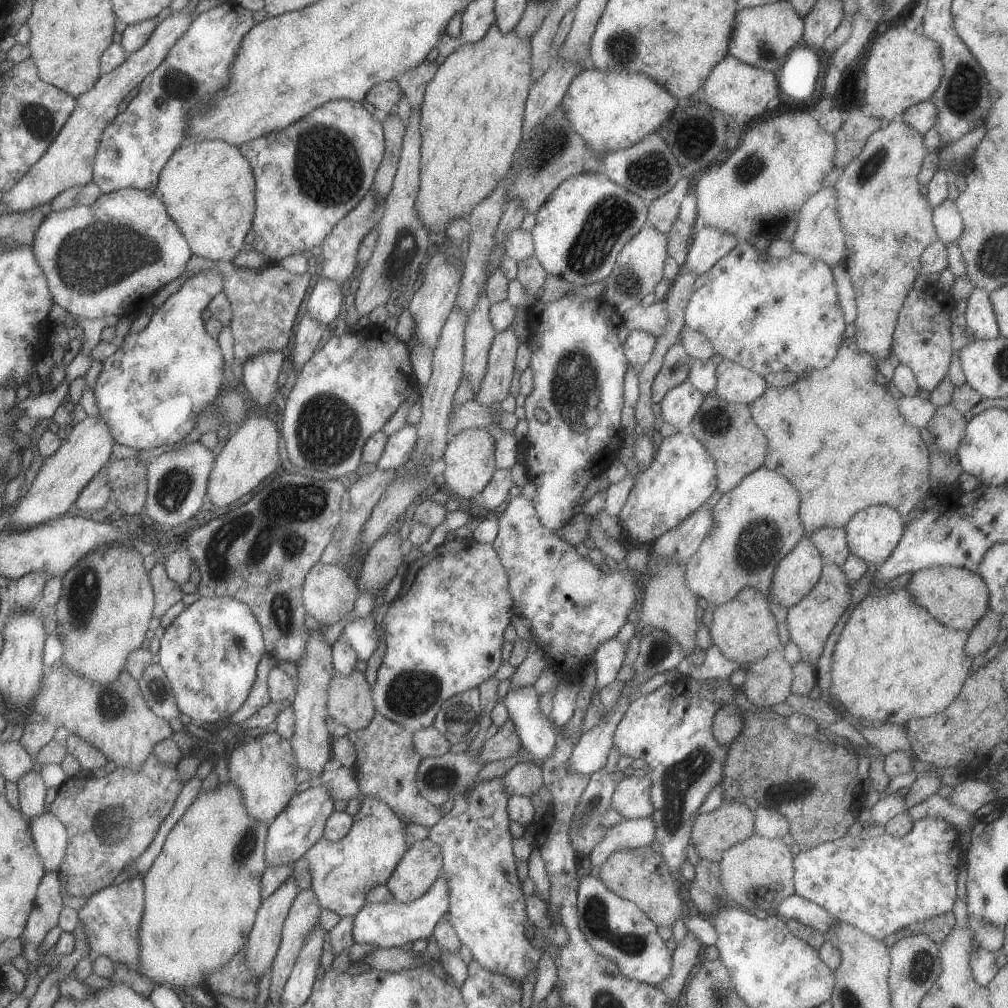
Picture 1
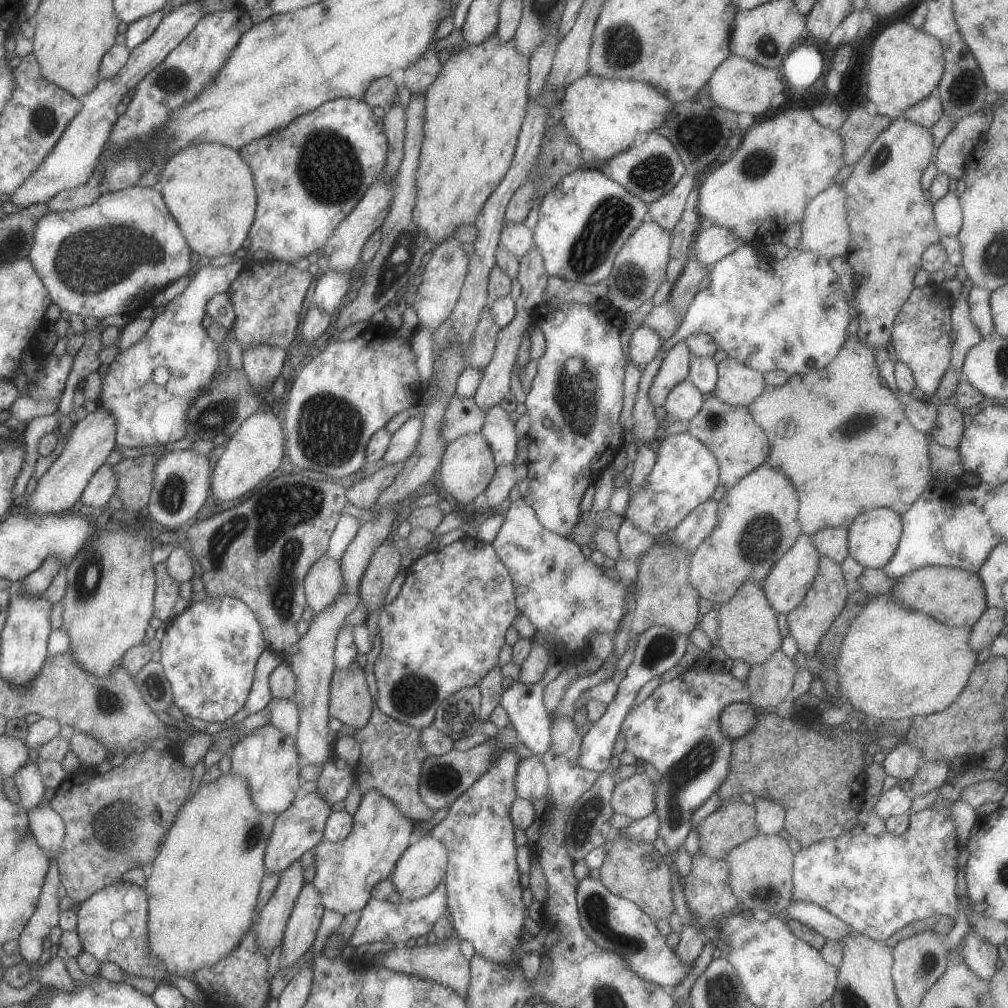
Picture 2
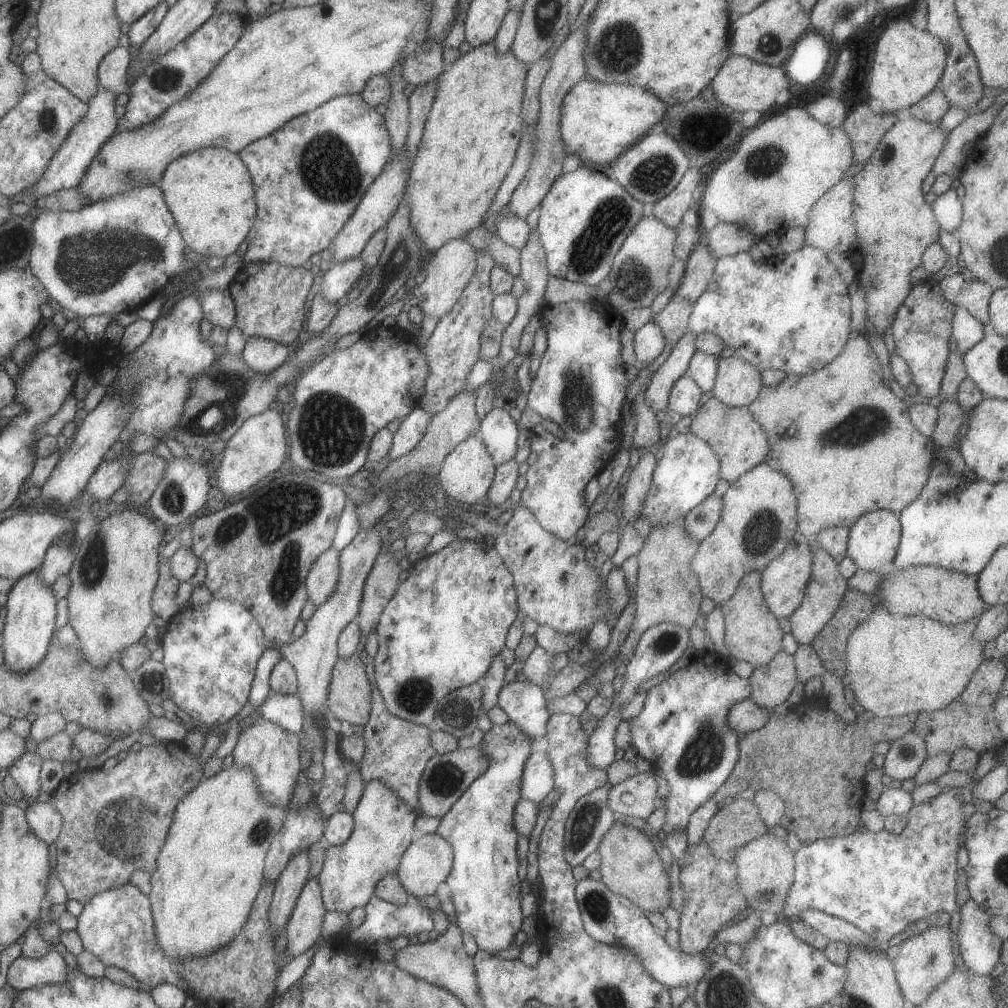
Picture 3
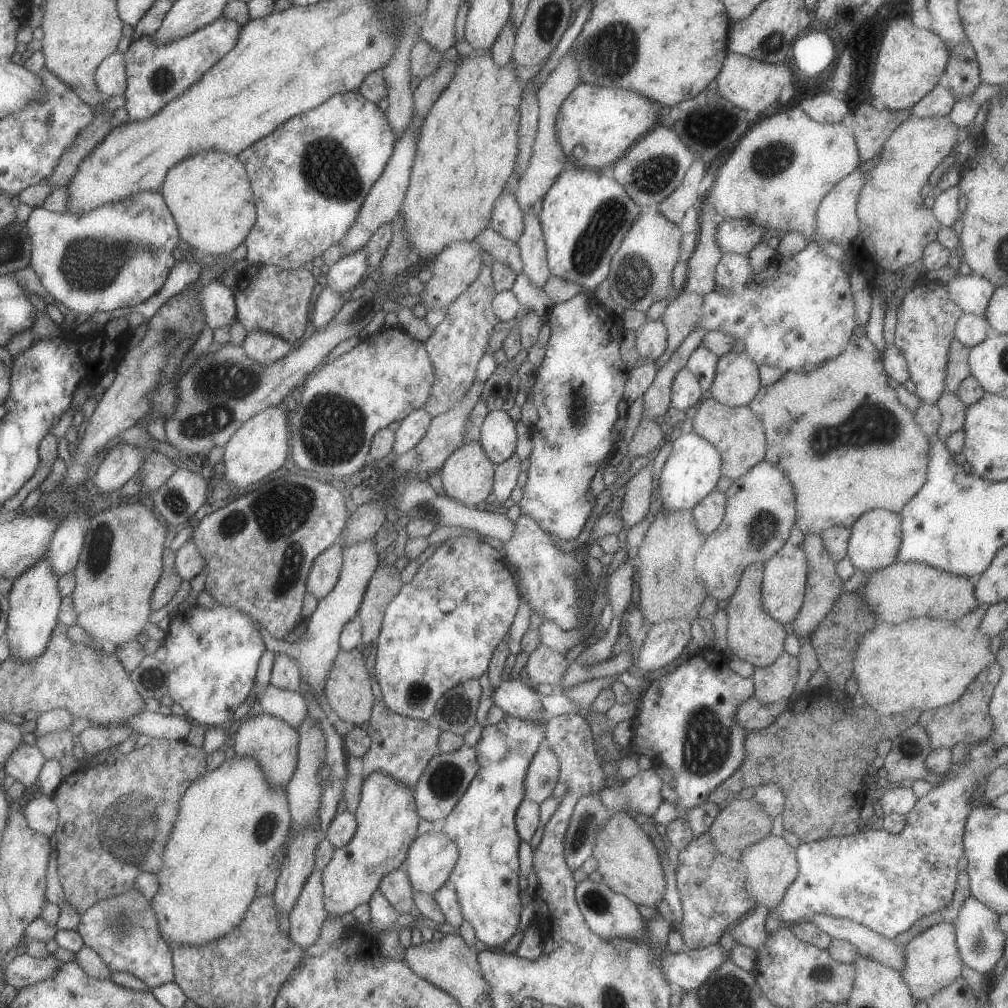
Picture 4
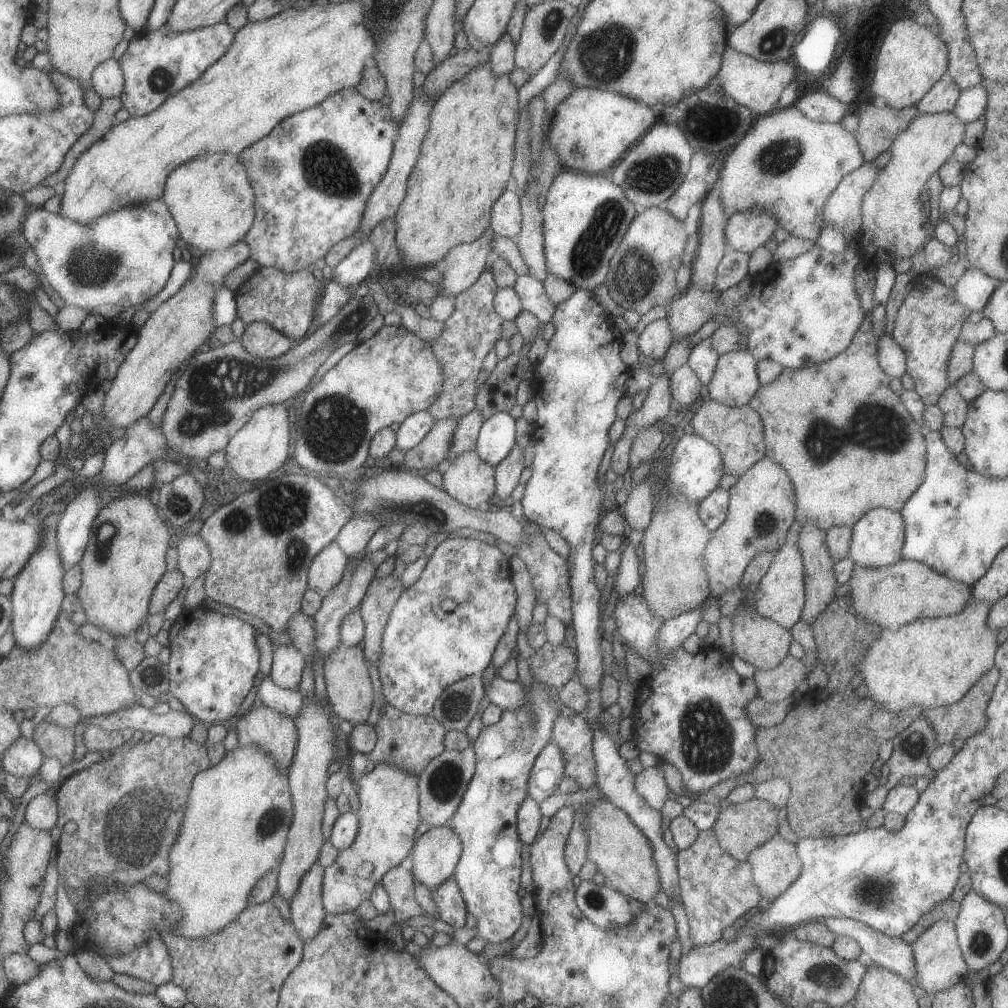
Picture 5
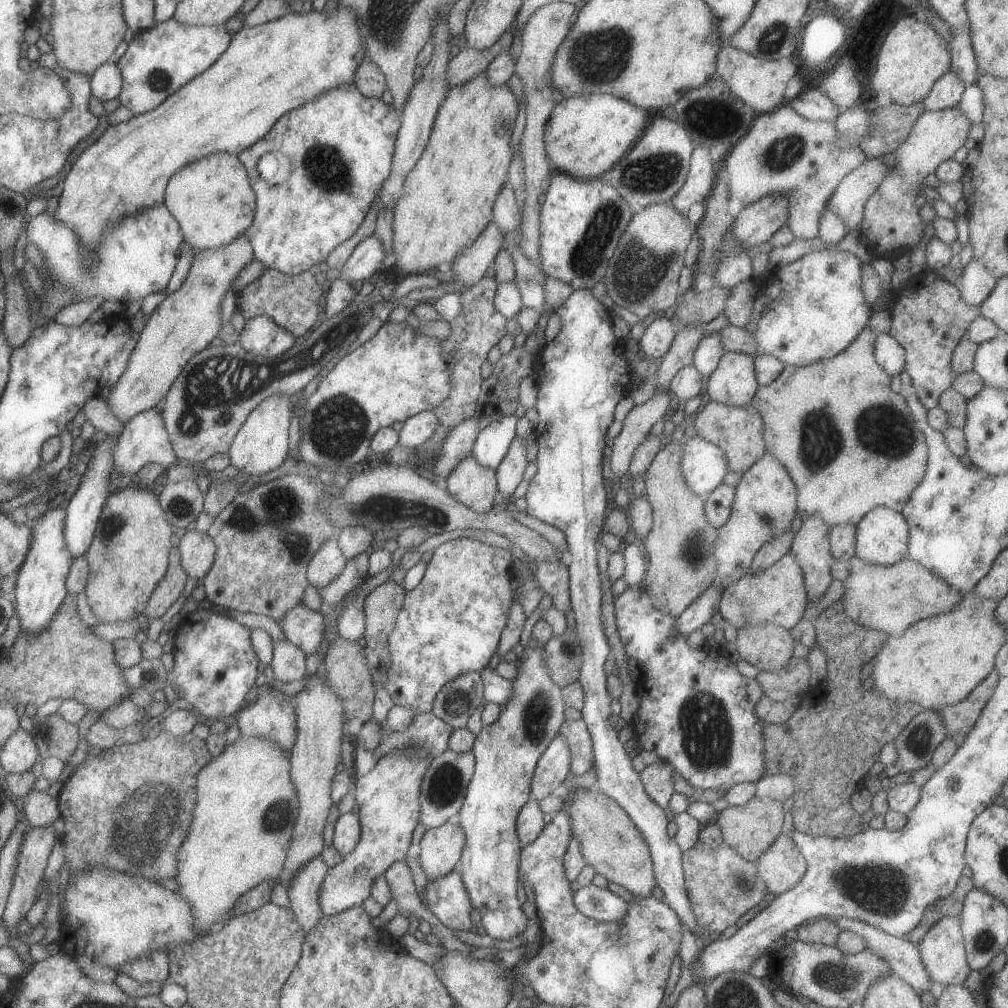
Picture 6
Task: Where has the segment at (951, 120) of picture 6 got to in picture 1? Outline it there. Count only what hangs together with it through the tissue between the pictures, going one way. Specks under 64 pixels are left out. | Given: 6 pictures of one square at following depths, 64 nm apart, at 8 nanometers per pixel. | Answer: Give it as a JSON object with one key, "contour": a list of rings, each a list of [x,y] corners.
{"contour":[[[901,118],[886,122],[885,125],[868,137],[862,152],[845,166],[842,177],[833,186],[836,189],[837,209],[845,232],[846,254],[843,261],[857,302],[857,319],[854,322],[857,331],[854,337],[857,347],[871,354],[877,362],[889,358],[900,309],[913,289],[916,276],[923,270],[922,251],[939,240],[933,223],[933,206],[920,192],[918,183],[922,162],[929,153],[924,142],[925,136]]]}

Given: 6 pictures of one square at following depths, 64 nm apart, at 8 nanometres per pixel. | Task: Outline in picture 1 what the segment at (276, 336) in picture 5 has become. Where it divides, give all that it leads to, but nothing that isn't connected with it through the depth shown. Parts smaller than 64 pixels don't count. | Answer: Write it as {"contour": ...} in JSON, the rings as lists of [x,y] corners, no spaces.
{"contour":[[[264,351],[243,364],[242,382],[258,411],[263,411],[279,392],[278,376],[284,364],[282,351]]]}

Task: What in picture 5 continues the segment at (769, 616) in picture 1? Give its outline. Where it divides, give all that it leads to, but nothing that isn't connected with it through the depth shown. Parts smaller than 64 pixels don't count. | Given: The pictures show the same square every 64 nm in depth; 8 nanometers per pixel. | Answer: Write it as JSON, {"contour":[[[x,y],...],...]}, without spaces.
{"contour":[[[766,550],[762,554],[756,554],[755,558],[748,564],[740,586],[742,586],[742,604],[740,608],[736,610],[736,614],[732,616],[732,642],[733,646],[729,652],[734,652],[737,656],[740,656],[742,660],[752,664],[755,669],[771,670],[776,668],[786,656],[788,656],[790,644],[792,644],[793,635],[790,633],[790,629],[783,628],[780,624],[773,622],[771,619],[760,616],[754,608],[756,608],[756,602],[752,602],[752,594],[756,590],[756,586],[760,586],[760,582],[764,577],[764,574],[768,572],[770,564],[772,564],[772,558],[776,556],[774,550]]]}

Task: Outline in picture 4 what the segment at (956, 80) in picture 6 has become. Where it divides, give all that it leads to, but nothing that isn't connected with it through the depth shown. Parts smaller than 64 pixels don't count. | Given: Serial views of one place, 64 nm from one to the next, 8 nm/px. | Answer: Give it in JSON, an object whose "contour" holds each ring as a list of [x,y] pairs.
{"contour":[[[938,84],[929,94],[914,104],[910,112],[913,117],[918,118],[944,117],[950,114],[956,102],[952,90],[948,90],[948,86]]]}

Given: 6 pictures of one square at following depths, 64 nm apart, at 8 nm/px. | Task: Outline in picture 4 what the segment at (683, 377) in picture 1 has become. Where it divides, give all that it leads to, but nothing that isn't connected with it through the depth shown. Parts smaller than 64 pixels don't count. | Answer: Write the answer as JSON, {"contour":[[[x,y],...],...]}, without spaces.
{"contour":[[[700,328],[690,332],[684,342],[674,350],[674,353],[666,356],[658,369],[654,382],[643,396],[643,416],[656,419],[656,416],[662,416],[671,408],[671,387],[674,378],[682,368],[687,367],[690,354],[701,346],[706,332]]]}

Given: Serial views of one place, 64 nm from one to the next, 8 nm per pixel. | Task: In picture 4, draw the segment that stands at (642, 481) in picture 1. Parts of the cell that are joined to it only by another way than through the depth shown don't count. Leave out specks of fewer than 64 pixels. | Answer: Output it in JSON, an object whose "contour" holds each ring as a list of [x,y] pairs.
{"contour":[[[694,432],[682,433],[672,442],[670,456],[662,467],[658,478],[659,498],[662,502],[652,504],[655,513],[682,512],[693,510],[710,492],[717,489],[721,477],[722,460],[718,450]]]}

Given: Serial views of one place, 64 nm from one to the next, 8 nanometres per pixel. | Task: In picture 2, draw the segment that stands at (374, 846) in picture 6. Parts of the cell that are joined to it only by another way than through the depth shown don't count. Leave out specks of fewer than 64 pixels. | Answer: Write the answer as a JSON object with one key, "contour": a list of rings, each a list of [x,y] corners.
{"contour":[[[378,789],[367,790],[363,794],[356,814],[353,816],[353,825],[350,834],[339,843],[322,840],[313,849],[316,855],[316,874],[312,884],[320,893],[325,909],[340,912],[346,916],[350,912],[362,910],[372,898],[372,889],[383,880],[390,879],[394,874],[398,859],[410,846],[410,836],[415,831],[415,823],[408,818],[396,804]]]}

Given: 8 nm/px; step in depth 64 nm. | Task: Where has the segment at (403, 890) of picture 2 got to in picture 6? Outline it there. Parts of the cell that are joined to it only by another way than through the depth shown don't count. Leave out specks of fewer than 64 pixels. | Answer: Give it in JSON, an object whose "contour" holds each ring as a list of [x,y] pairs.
{"contour":[[[455,820],[427,829],[420,843],[419,854],[427,879],[437,879],[458,868],[464,845],[464,829]]]}

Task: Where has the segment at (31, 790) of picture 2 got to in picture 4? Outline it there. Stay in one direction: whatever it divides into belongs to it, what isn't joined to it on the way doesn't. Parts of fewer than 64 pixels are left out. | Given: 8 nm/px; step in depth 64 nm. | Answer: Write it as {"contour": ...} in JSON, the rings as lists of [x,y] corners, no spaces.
{"contour":[[[22,743],[10,754],[4,768],[7,775],[24,784],[27,790],[38,787],[38,778],[45,763],[46,759],[36,745]]]}

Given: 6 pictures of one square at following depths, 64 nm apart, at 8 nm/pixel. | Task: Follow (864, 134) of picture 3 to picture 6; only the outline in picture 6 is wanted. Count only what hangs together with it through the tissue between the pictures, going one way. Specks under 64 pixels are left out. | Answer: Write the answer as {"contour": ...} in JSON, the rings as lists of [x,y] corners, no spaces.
{"contour":[[[922,101],[908,106],[892,102],[874,109],[871,112],[873,129],[871,134],[860,142],[859,148],[868,159],[880,158],[889,152],[895,154],[924,110]]]}

